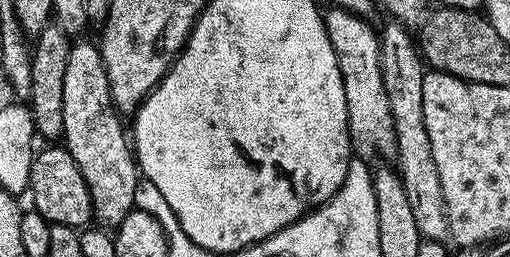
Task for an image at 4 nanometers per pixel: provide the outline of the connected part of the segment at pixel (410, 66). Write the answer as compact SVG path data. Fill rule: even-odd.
M395 20L389 21L384 30L380 32L380 63L382 64L382 78L386 87L386 96L389 97L391 116L394 117L396 132L396 161L398 160L398 173L406 188L406 196L409 197L410 208L413 209L414 220L418 223L418 230L423 239L430 238L443 241L449 237L448 217L445 214L445 198L442 196L442 186L439 183L438 168L435 167L434 154L430 147L430 136L426 133L426 122L422 109L422 80L426 73L423 58L419 49L408 34L409 30L403 23Z

